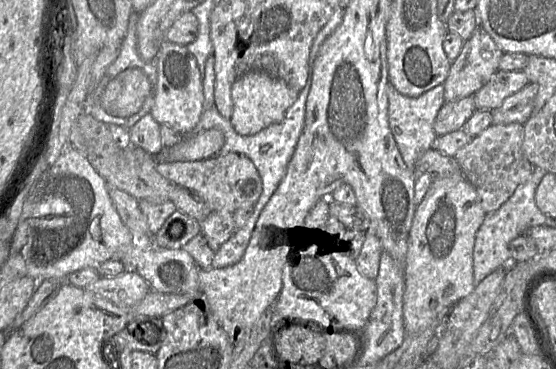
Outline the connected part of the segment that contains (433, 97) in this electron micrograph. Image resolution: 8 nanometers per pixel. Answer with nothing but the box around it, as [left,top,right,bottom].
[387,82,445,172]

